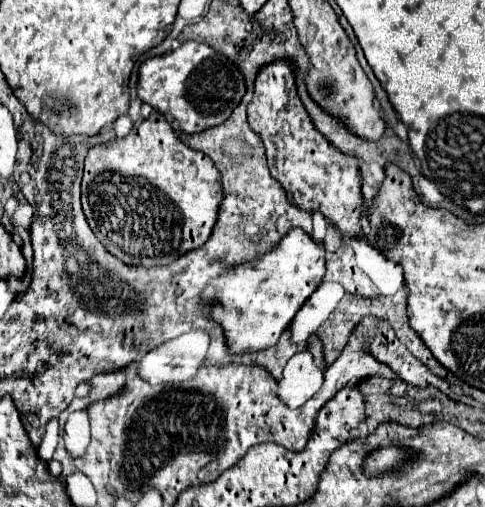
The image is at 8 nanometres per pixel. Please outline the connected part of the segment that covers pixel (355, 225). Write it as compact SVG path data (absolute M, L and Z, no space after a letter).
M276 59L264 67L260 67L256 81L254 81L254 97L248 105L248 123L250 127L262 137L266 155L268 155L268 167L276 181L282 183L282 187L288 193L288 199L308 211L320 209L324 217L338 225L342 235L360 235L360 215L362 215L362 193L360 193L360 171L358 171L358 157L346 155L340 149L336 149L312 123L300 95L296 89L296 65L292 59Z

